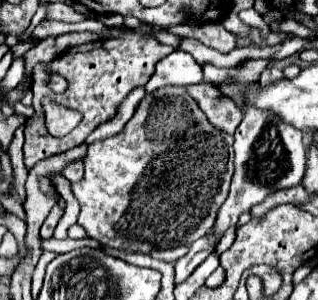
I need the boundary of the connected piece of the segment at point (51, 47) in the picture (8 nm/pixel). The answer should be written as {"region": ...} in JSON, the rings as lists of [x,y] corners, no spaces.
{"region":[[[53,36],[45,38],[41,44],[37,44],[37,48],[31,48],[25,56],[23,82],[27,82],[27,78],[31,78],[31,70],[33,70],[35,64],[51,62],[53,56],[57,56],[57,54],[59,54],[59,50],[55,48],[55,38]]]}

